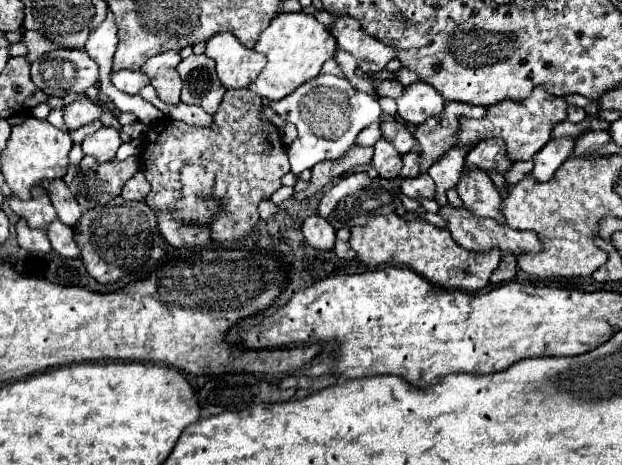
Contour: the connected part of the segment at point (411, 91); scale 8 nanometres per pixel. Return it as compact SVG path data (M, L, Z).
M413 82L403 88L403 94L397 98L397 114L411 122L413 126L425 122L429 114L439 114L445 100L425 82Z

